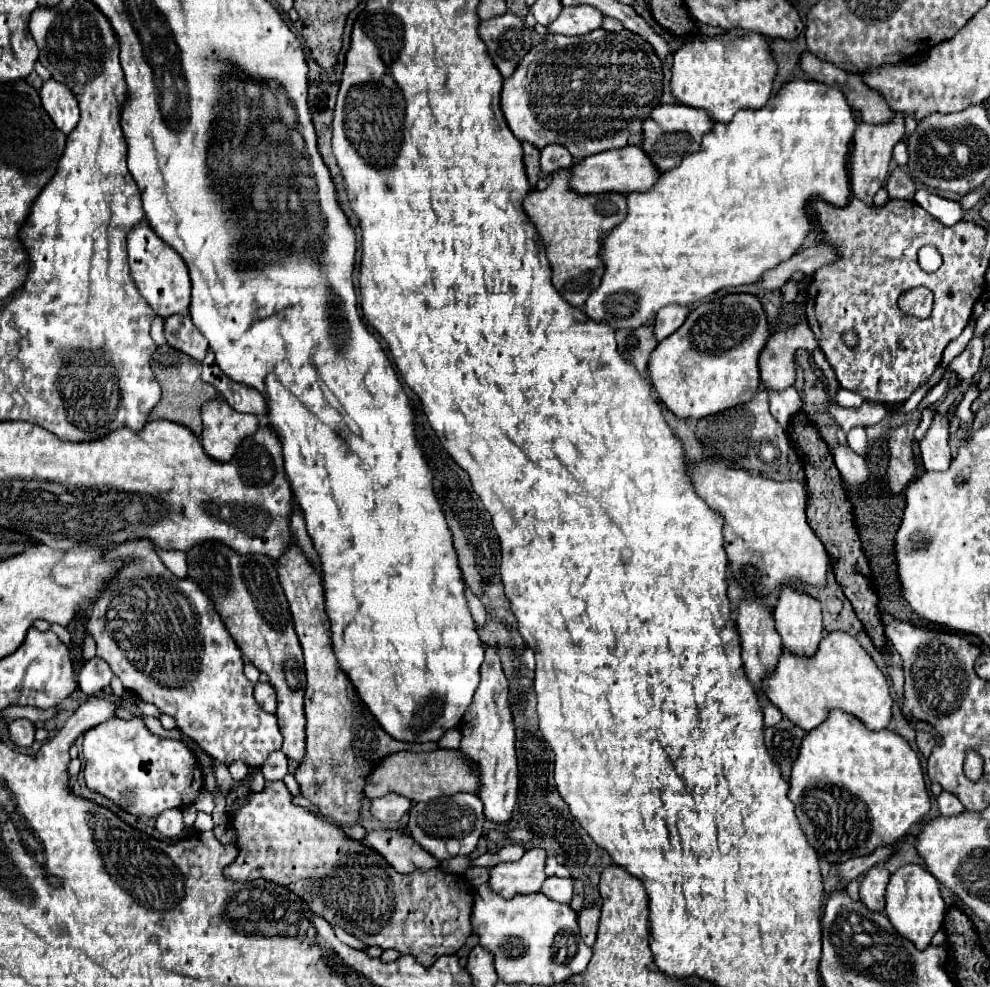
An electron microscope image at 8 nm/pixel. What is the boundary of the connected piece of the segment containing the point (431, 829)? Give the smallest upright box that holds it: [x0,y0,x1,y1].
[408,793,484,861]

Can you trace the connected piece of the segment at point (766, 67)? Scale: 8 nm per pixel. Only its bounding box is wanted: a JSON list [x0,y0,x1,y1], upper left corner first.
[670,33,776,123]

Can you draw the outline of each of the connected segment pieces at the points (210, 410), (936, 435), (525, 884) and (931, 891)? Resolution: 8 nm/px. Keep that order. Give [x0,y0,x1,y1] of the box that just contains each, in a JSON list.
[[200,399,258,463],[920,413,952,471],[490,849,544,899],[886,865,946,949]]

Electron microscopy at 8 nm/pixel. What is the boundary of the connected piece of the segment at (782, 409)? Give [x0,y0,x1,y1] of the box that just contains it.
[768,387,804,429]

